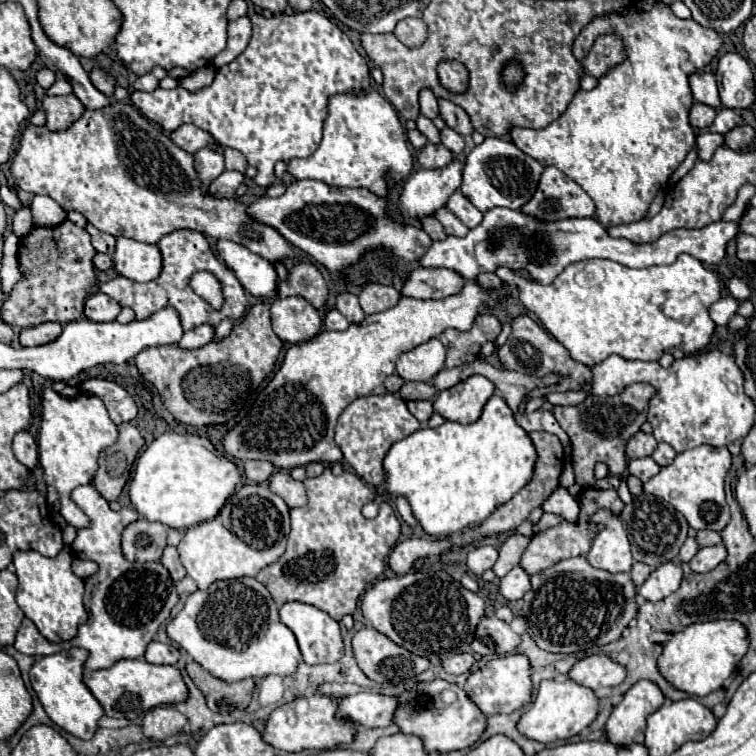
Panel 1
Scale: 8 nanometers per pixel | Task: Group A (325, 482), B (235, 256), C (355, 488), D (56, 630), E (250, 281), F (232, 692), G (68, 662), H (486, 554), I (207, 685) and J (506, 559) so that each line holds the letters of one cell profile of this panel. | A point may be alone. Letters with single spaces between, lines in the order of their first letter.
A C
B E
D
F I
G
H
J

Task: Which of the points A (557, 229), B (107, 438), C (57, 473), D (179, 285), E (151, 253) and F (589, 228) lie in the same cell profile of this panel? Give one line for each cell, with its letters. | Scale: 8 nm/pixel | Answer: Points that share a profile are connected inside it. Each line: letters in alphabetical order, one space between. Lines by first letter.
A F
B C
D
E

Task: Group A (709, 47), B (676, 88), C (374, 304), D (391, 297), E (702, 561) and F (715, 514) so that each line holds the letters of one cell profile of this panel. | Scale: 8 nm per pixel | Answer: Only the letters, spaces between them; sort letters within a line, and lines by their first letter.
A B
C D
E
F

